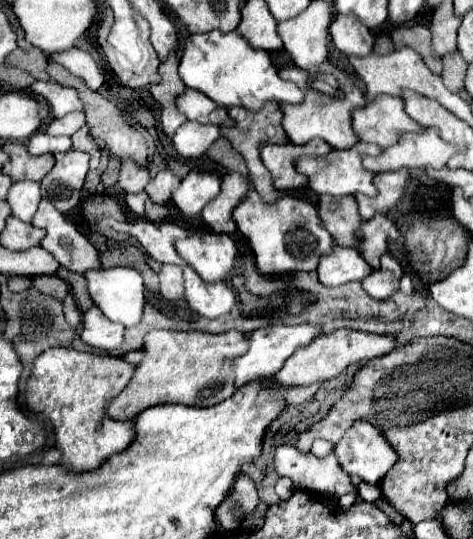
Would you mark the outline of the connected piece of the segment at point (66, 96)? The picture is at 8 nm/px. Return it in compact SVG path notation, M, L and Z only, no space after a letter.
M34 81L30 85L30 91L34 95L44 97L48 101L48 105L52 107L54 117L64 117L66 113L72 113L72 111L80 111L82 109L82 103L78 99L76 89L58 85L54 81Z

